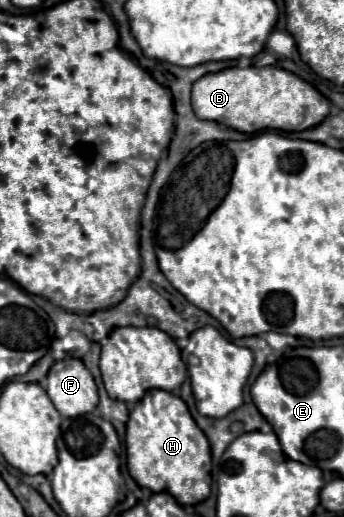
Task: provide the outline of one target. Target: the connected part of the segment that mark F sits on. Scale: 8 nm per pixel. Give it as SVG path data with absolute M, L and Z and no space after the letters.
M68 357L56 361L46 375L46 391L64 417L92 413L98 405L98 387L84 361Z

